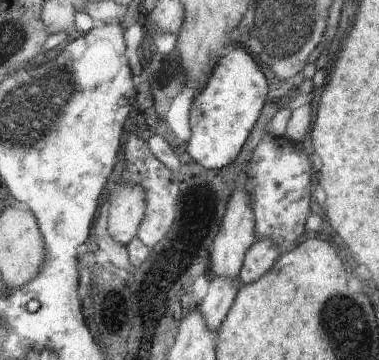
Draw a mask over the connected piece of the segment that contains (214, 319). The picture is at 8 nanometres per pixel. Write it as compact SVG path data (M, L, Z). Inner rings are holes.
M209 274L209 279L211 283L209 284L207 295L203 298L203 302L198 306L200 311L203 313L204 319L212 332L212 337L214 338L213 342L216 344L217 337L216 332L219 328L219 325L223 322L223 319L227 316L229 310L233 306L235 297L240 289L240 279L231 278L231 277L220 277L212 276Z

